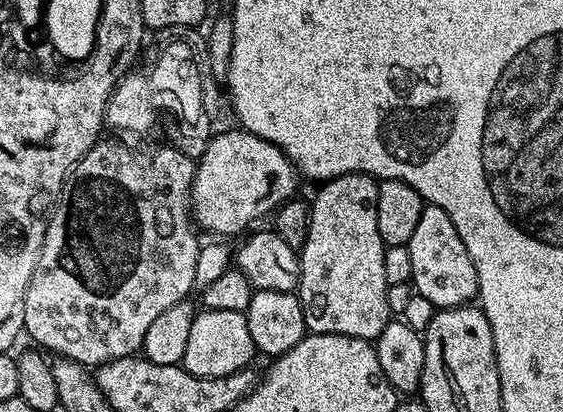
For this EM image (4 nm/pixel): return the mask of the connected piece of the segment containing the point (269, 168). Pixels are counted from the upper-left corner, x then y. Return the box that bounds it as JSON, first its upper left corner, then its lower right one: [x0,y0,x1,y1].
[191,129,297,237]

